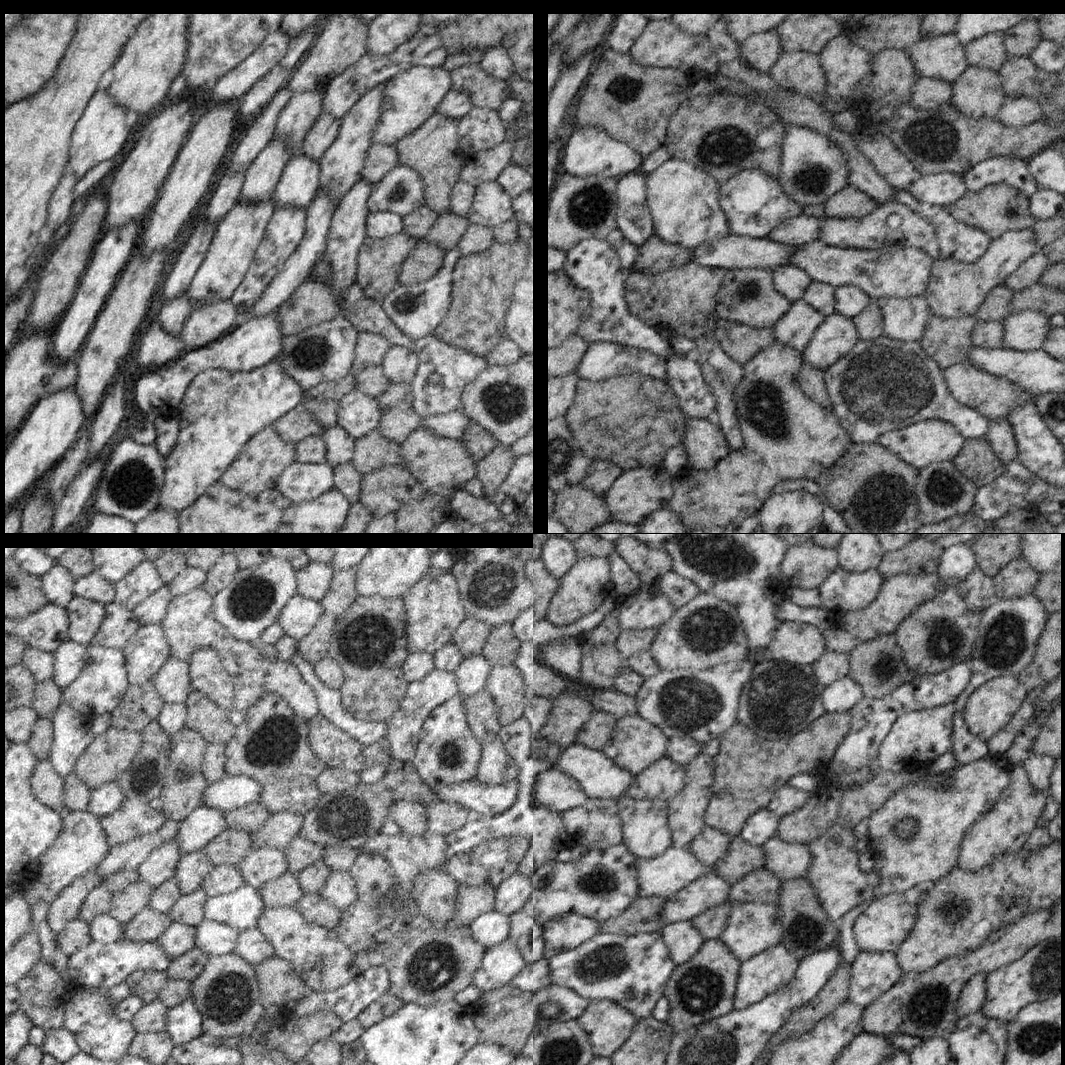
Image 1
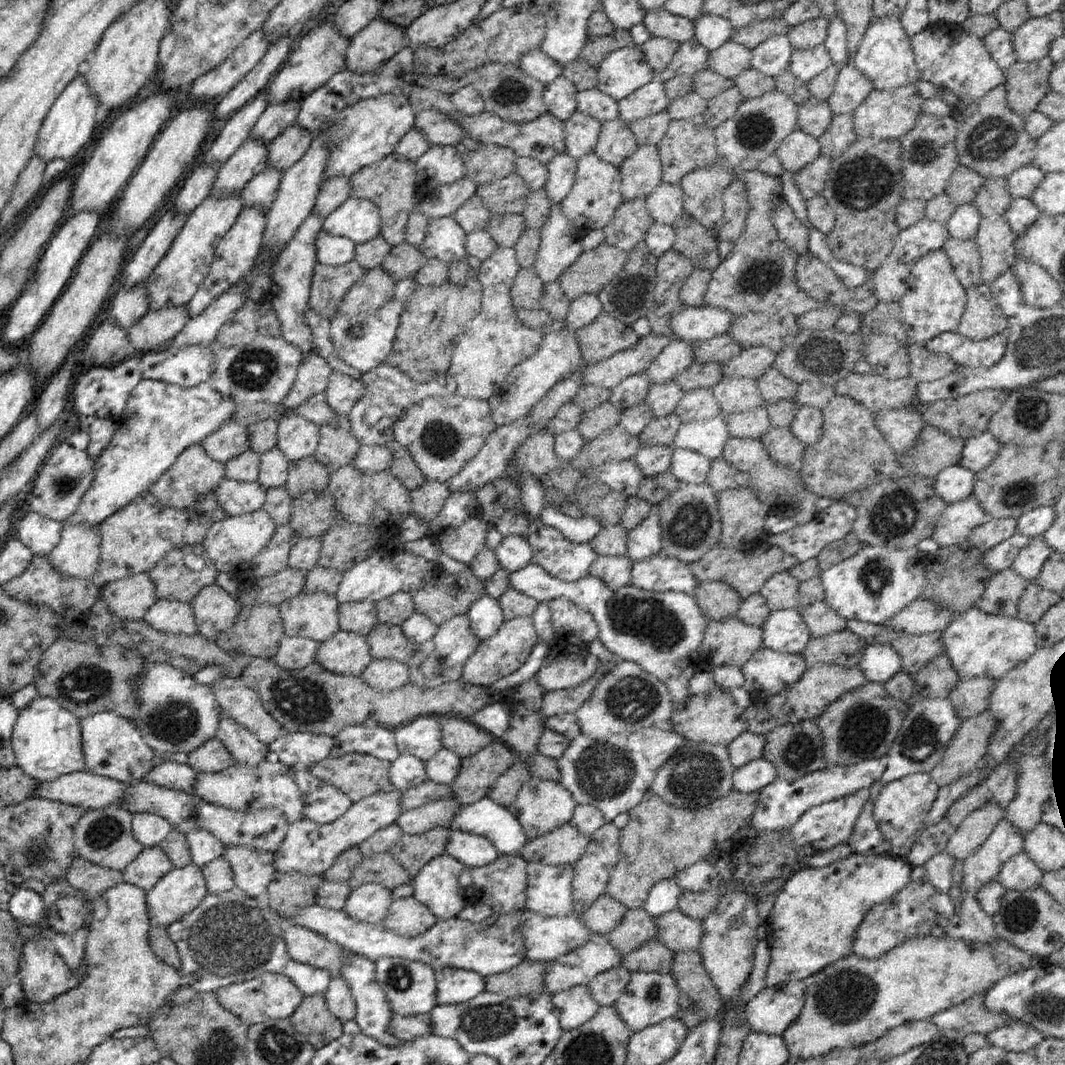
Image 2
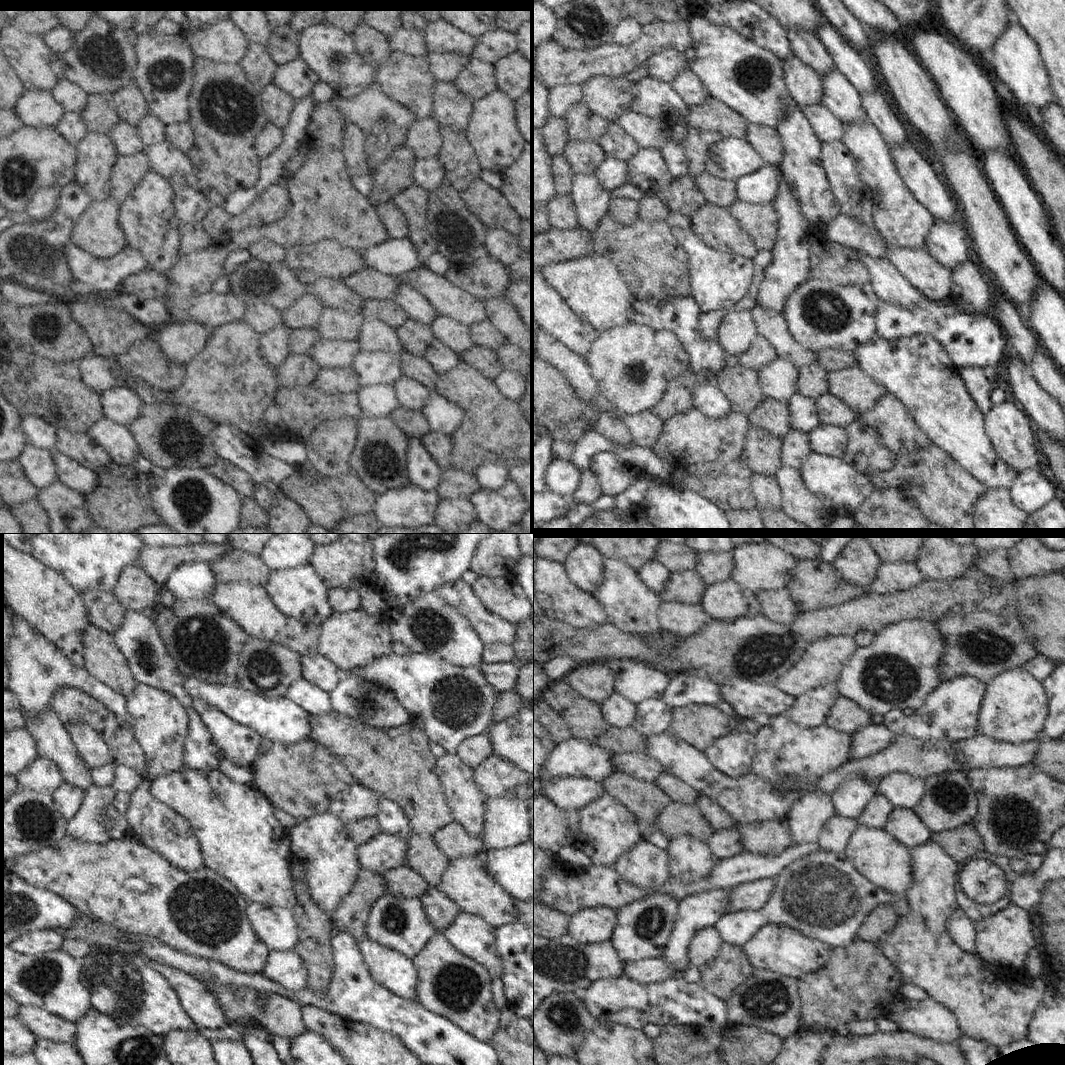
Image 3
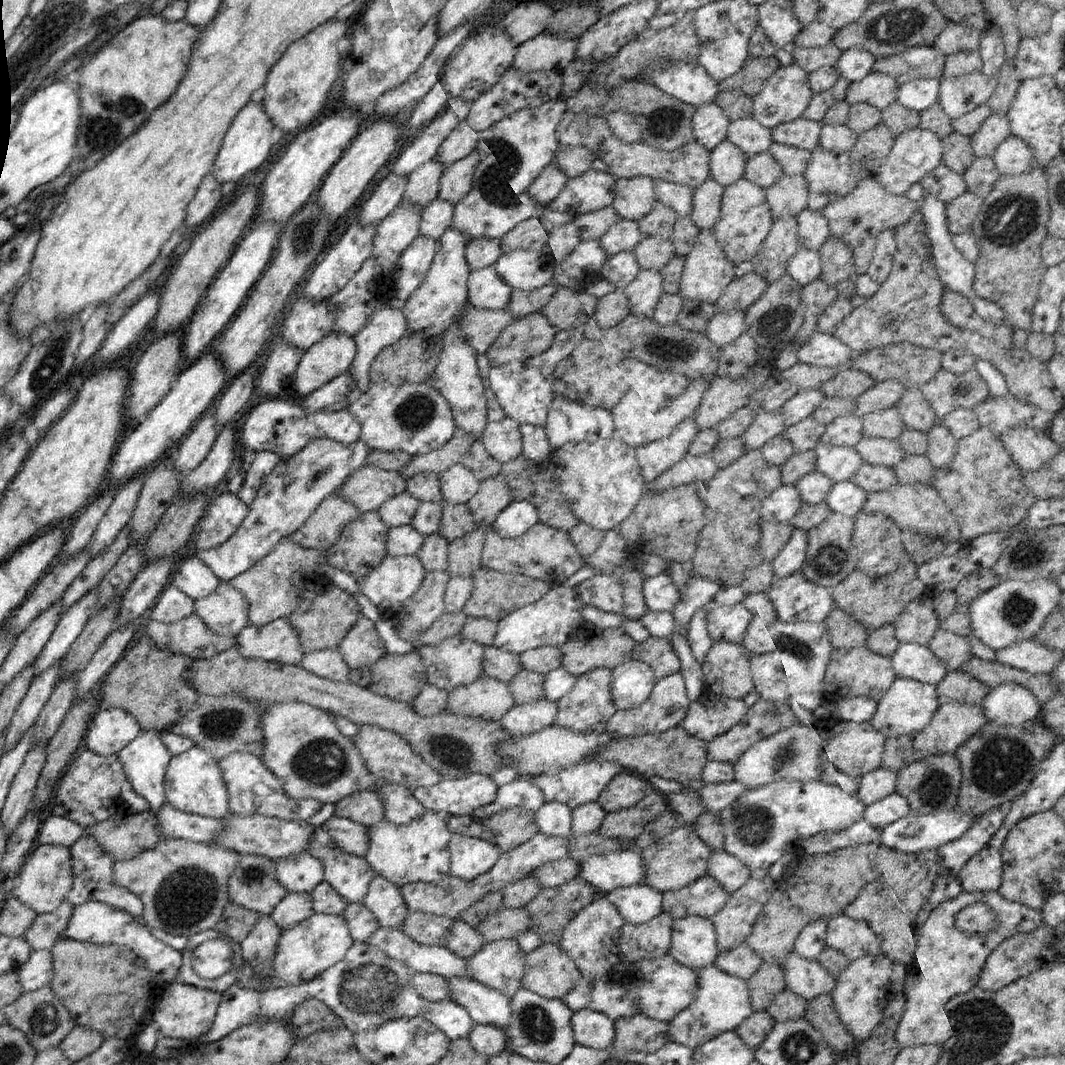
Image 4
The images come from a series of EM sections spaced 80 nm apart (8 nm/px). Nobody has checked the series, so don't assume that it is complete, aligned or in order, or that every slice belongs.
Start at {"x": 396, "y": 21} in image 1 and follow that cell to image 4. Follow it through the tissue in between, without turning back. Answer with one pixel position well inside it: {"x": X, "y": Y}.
{"x": 545, "y": 52}

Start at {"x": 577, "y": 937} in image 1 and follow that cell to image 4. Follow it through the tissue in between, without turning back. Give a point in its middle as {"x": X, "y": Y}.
{"x": 593, "y": 1030}

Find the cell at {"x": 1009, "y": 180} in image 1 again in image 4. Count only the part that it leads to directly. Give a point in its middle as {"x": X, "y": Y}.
{"x": 522, "y": 793}

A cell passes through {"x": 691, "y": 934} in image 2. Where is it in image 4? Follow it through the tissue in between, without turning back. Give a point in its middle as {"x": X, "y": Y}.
{"x": 807, "y": 979}

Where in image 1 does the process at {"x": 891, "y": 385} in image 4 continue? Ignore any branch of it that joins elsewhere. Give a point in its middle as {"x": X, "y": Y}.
{"x": 280, "y": 828}

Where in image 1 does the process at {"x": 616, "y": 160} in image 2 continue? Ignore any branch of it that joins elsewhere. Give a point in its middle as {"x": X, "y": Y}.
{"x": 119, "y": 625}

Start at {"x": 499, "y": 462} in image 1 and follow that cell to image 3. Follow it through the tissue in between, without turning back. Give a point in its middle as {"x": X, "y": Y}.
{"x": 646, "y": 428}

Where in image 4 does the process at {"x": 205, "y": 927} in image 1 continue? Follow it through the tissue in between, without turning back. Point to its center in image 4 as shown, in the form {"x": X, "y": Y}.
{"x": 845, "y": 498}

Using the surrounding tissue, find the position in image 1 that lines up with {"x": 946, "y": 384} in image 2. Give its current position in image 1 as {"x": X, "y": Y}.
{"x": 469, "y": 833}

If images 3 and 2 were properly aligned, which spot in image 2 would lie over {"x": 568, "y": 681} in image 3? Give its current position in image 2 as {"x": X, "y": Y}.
{"x": 492, "y": 741}

